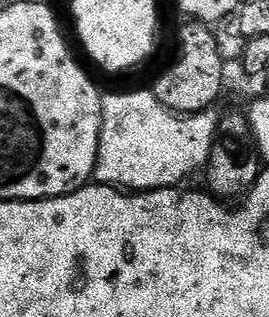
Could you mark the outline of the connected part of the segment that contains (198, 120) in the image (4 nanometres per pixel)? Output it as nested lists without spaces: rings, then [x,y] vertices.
[[[153,92],[146,93],[106,93],[102,99],[102,130],[100,131],[100,147],[98,148],[98,158],[94,168],[93,180],[99,185],[112,185],[123,191],[145,191],[147,189],[168,189],[181,186],[185,177],[190,177],[194,172],[205,170],[206,160],[216,148],[216,134],[220,129],[219,114],[214,111],[205,113],[191,113],[189,115],[179,115],[170,113],[154,97]]]

